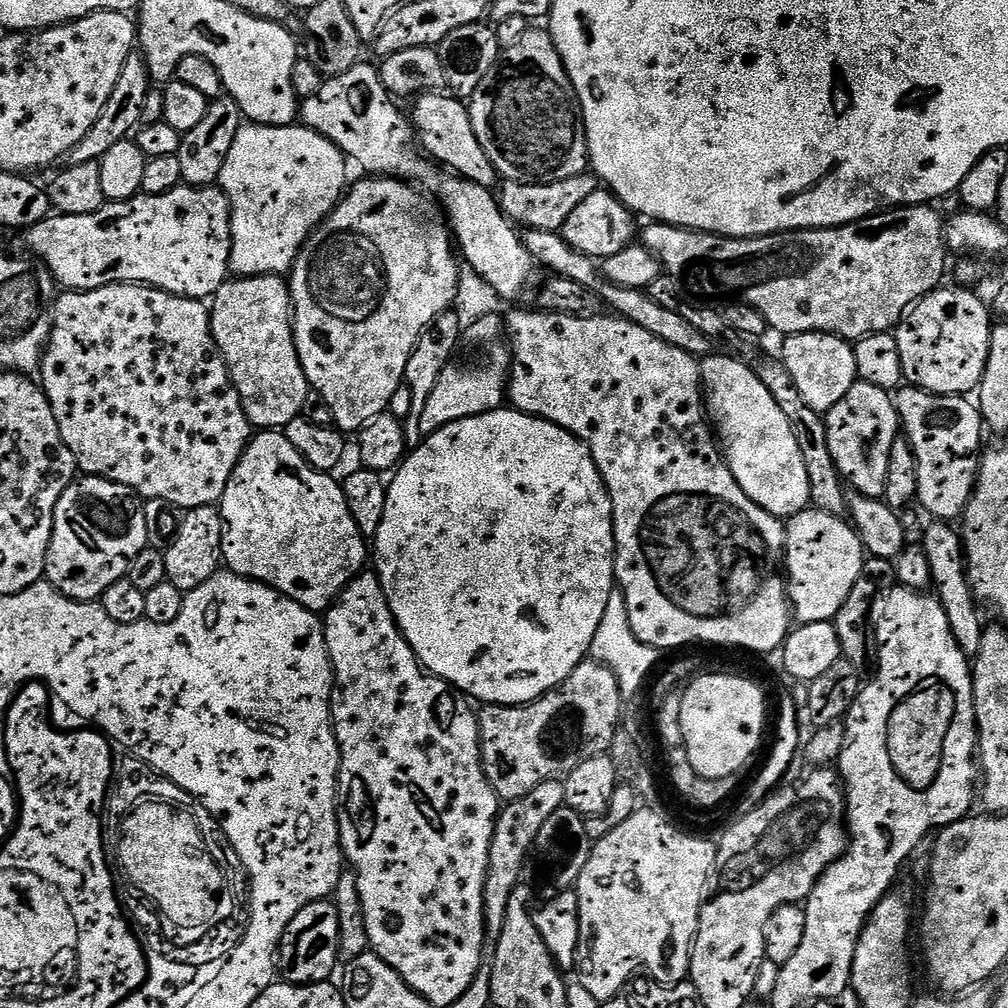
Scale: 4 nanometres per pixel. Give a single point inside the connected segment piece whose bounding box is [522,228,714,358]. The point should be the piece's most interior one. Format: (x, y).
(633, 304)

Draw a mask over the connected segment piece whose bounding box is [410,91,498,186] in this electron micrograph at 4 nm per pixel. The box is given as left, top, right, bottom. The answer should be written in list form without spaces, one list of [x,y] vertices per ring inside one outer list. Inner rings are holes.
[[[435,91],[415,97],[413,104],[416,105],[413,106],[412,112],[410,111],[410,123],[418,140],[421,140],[419,143],[423,151],[437,165],[451,170],[465,180],[473,180],[485,186],[495,185],[495,180],[498,180],[496,167],[490,162],[490,158],[486,158],[486,150],[482,150],[478,134],[474,134],[467,103],[451,94],[445,94],[440,100],[440,95],[439,91]]]

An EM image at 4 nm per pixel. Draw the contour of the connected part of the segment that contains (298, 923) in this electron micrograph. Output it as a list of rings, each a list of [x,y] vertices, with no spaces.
[[[331,899],[310,902],[290,922],[280,940],[278,953],[278,972],[290,984],[322,984],[333,979],[332,971],[337,971],[340,959],[340,927],[338,926],[338,910]]]

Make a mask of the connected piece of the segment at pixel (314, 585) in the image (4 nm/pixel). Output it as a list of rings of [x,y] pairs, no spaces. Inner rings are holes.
[[[260,430],[249,439],[248,446],[243,454],[240,455],[238,466],[234,466],[234,474],[226,486],[218,505],[220,516],[224,520],[224,537],[222,538],[222,560],[231,571],[240,576],[249,576],[252,580],[258,580],[261,584],[271,584],[273,588],[279,590],[284,596],[289,596],[294,602],[298,602],[304,608],[308,608],[317,614],[323,614],[336,603],[344,587],[352,581],[355,576],[365,571],[366,564],[364,559],[369,559],[370,548],[366,545],[366,537],[358,530],[354,518],[348,509],[348,503],[344,497],[344,490],[339,479],[335,480],[335,475],[319,472],[317,468],[312,468],[310,462],[290,442],[285,438],[283,431],[280,430]]]

